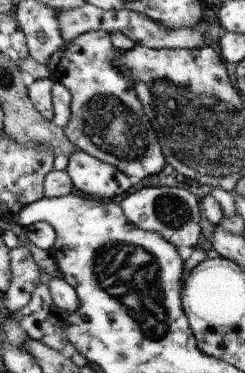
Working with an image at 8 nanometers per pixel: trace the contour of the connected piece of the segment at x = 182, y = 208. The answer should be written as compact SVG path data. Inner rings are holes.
M145 187L133 194L128 194L120 202L131 224L142 230L158 232L168 242L176 247L188 246L193 248L200 243L200 208L196 196L188 192L188 188L182 187Z

